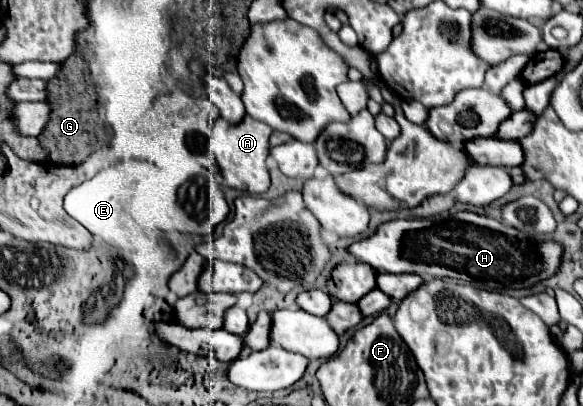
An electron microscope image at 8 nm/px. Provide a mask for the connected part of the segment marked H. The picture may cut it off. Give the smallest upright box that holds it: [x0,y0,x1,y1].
[347,211,561,291]

